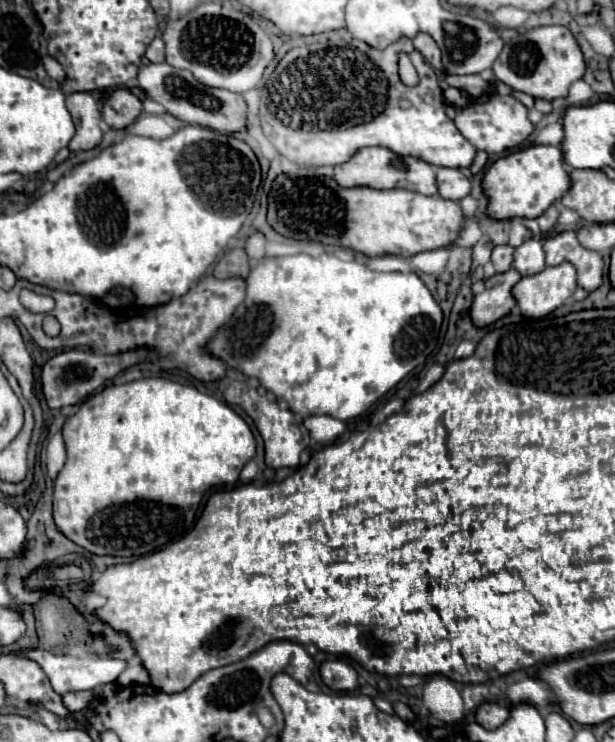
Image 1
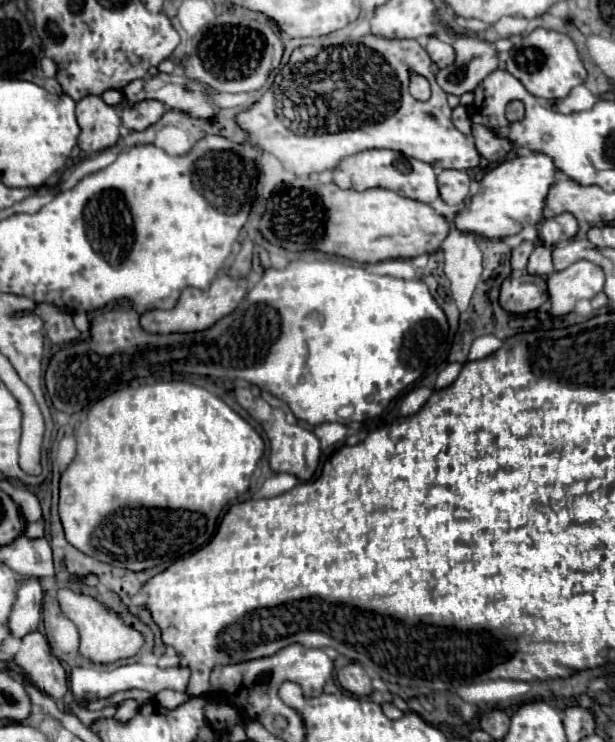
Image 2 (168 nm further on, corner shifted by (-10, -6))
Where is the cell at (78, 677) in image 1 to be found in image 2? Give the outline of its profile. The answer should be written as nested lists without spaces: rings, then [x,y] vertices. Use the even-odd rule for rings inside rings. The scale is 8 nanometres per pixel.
[[[126,664],[114,670],[92,670],[92,668],[74,668],[70,674],[70,690],[74,692],[76,698],[86,698],[86,700],[100,700],[100,698],[108,698],[116,692],[122,690],[132,690],[132,688],[140,688],[146,690],[150,694],[158,694],[160,690],[176,690],[176,692],[186,692],[188,686],[188,678],[190,678],[190,668],[186,666],[172,666],[172,668],[158,668],[158,666],[148,666],[148,664]]]

